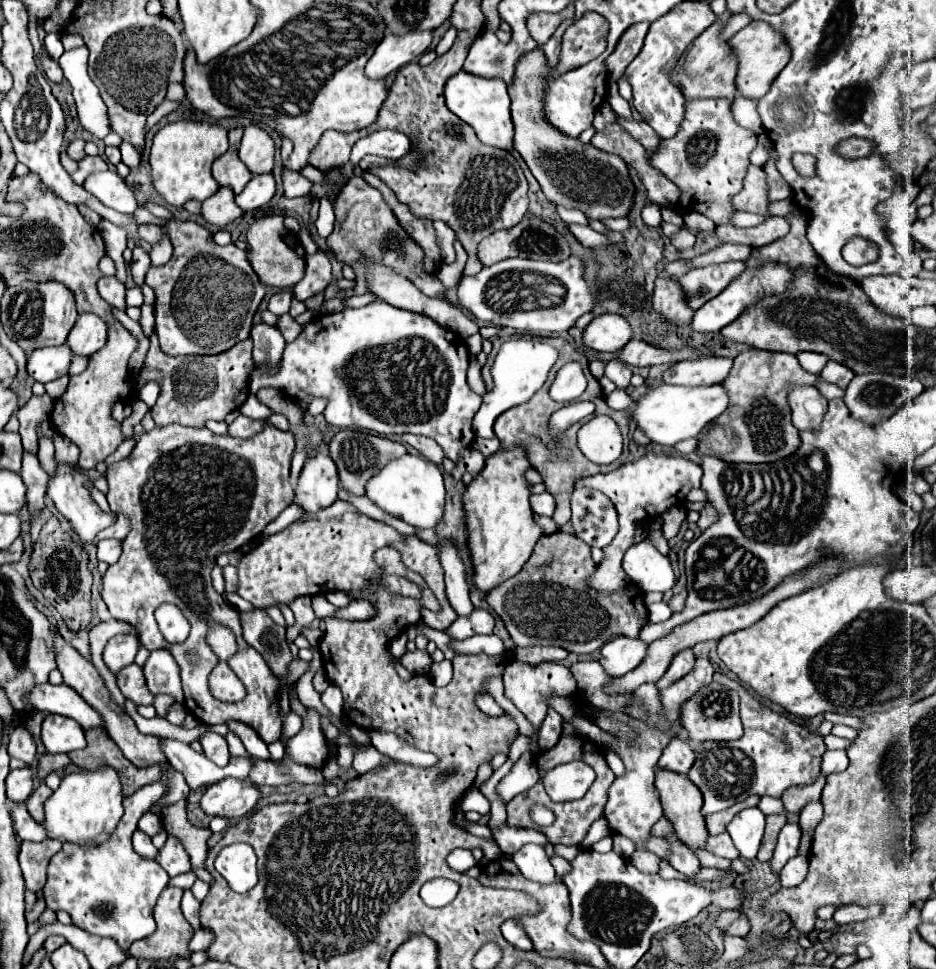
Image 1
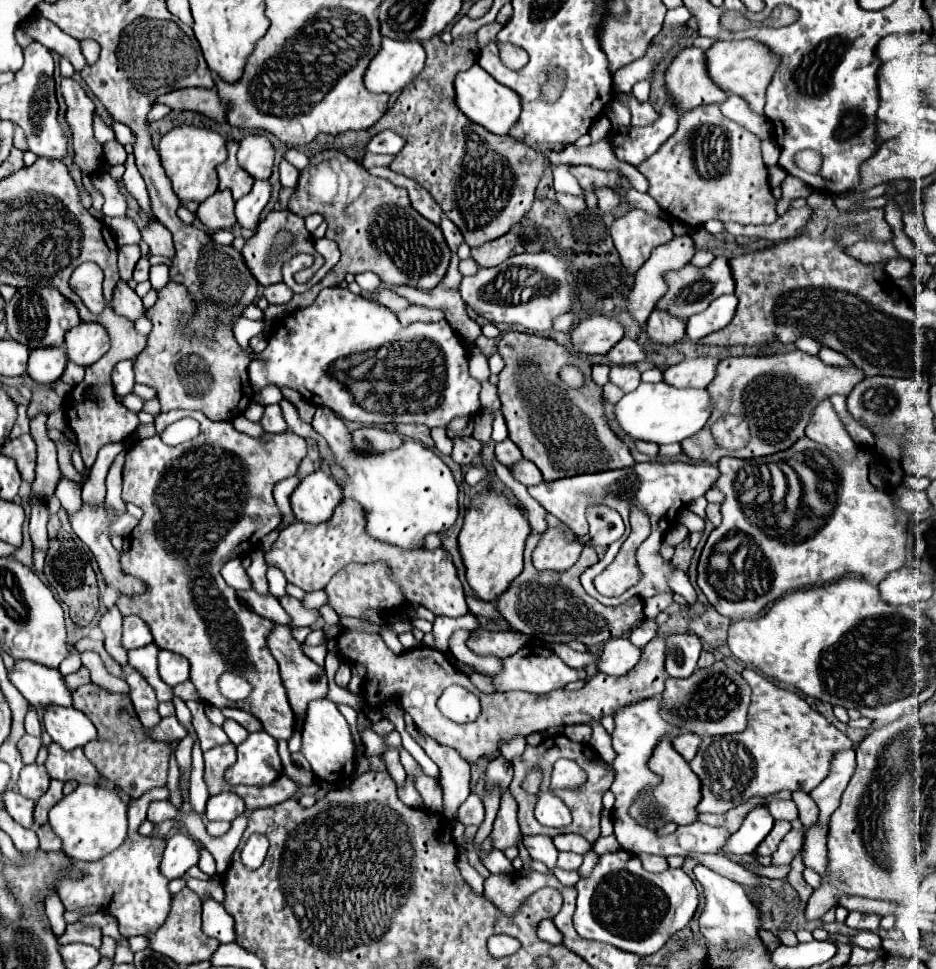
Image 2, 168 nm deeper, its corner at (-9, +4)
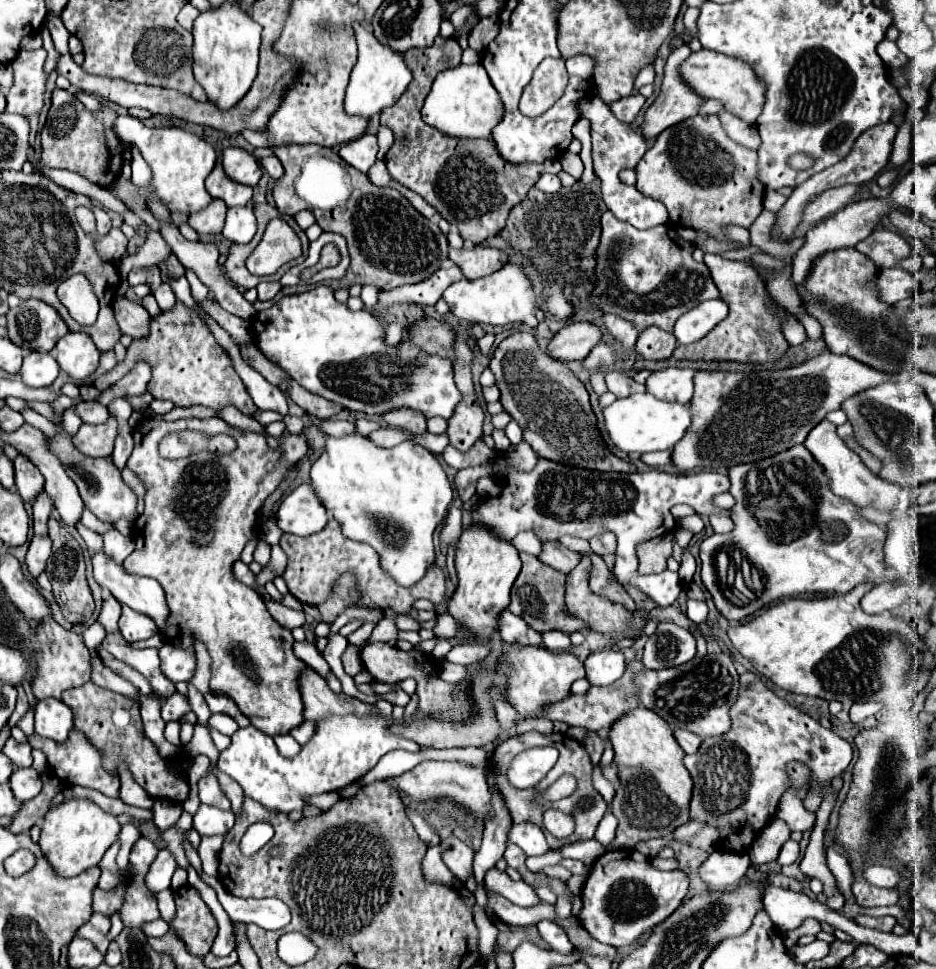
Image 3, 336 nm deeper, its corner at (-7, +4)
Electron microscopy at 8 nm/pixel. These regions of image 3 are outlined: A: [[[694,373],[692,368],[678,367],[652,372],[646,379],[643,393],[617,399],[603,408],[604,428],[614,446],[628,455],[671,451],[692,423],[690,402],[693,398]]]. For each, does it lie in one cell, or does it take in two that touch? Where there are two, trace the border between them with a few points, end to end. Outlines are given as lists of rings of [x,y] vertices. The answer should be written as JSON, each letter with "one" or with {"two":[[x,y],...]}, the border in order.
{"A":{"two":[[645,391],[647,390],[666,401],[689,403]]}}

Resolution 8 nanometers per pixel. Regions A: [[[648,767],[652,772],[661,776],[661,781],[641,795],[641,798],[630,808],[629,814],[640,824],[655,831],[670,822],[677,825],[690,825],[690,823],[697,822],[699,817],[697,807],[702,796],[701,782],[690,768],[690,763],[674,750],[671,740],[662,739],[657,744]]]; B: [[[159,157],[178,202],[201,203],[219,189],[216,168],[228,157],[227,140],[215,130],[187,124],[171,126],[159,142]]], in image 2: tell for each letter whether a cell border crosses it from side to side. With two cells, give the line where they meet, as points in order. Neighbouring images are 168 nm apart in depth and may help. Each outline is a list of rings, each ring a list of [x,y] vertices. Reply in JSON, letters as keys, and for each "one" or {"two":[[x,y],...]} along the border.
{"A":"one","B":"one"}

